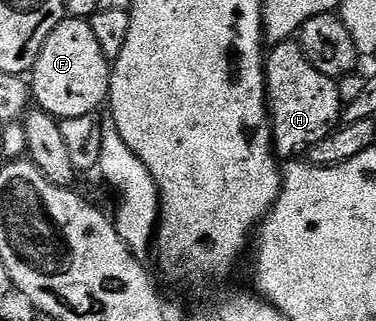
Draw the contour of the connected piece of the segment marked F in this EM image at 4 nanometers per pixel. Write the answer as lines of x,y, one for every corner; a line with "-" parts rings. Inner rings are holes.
67,16
52,28
48,40
44,40
44,48
40,48
40,56
28,75
28,85
37,109
48,112
53,118
88,116
109,99
111,69
111,59
100,52
89,21

